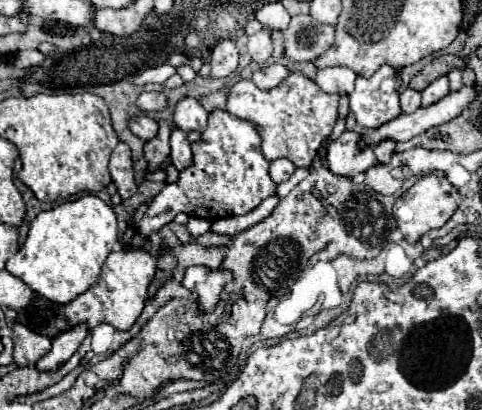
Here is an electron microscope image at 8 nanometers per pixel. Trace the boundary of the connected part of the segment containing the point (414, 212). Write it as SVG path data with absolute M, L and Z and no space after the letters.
M426 174L406 194L402 194L396 200L394 220L396 220L398 228L400 228L400 232L404 234L404 238L410 244L416 244L426 232L444 226L458 206L460 206L460 194L458 194L458 190L444 176Z

